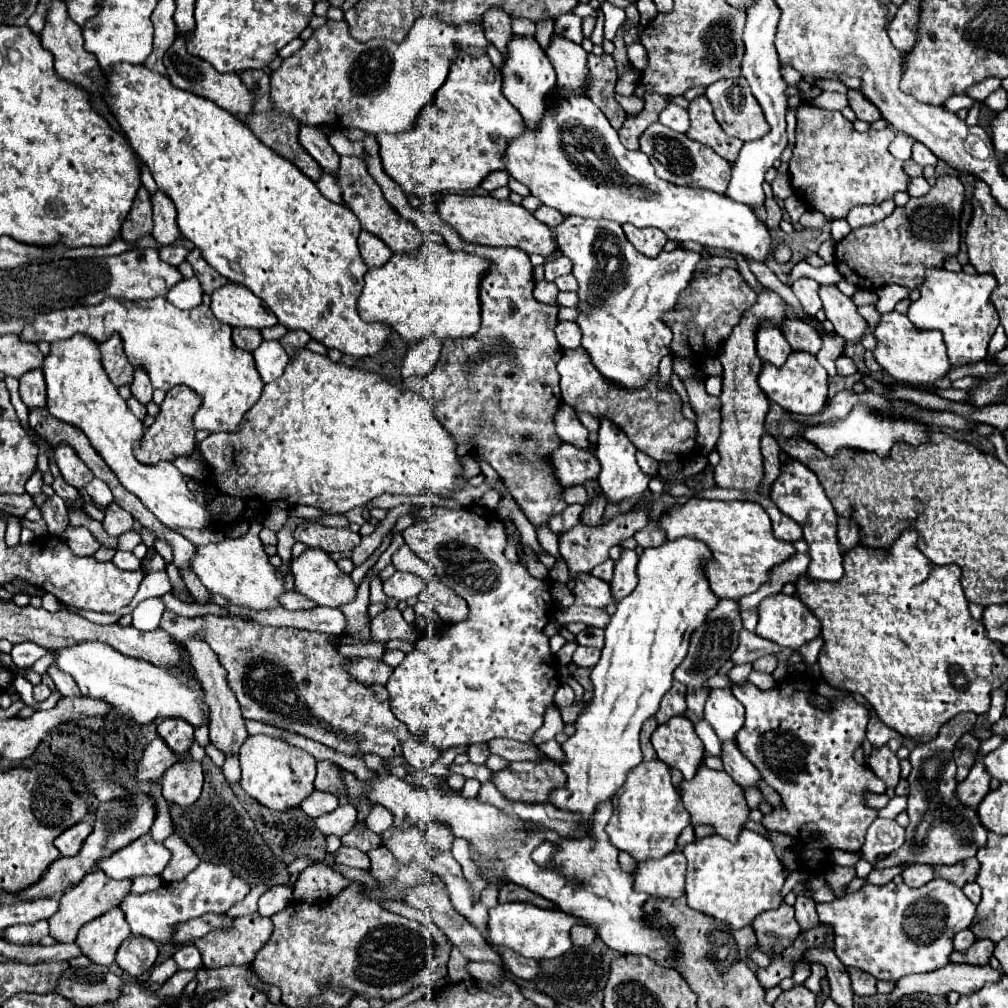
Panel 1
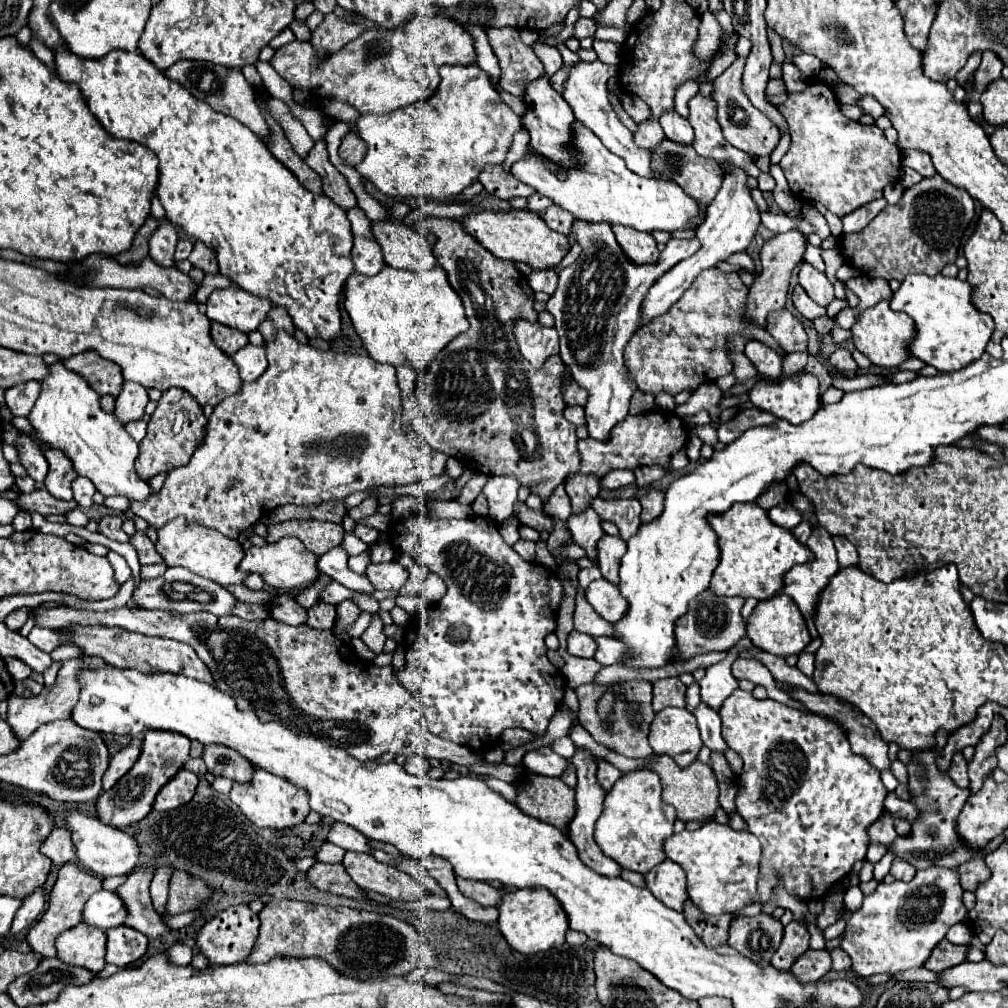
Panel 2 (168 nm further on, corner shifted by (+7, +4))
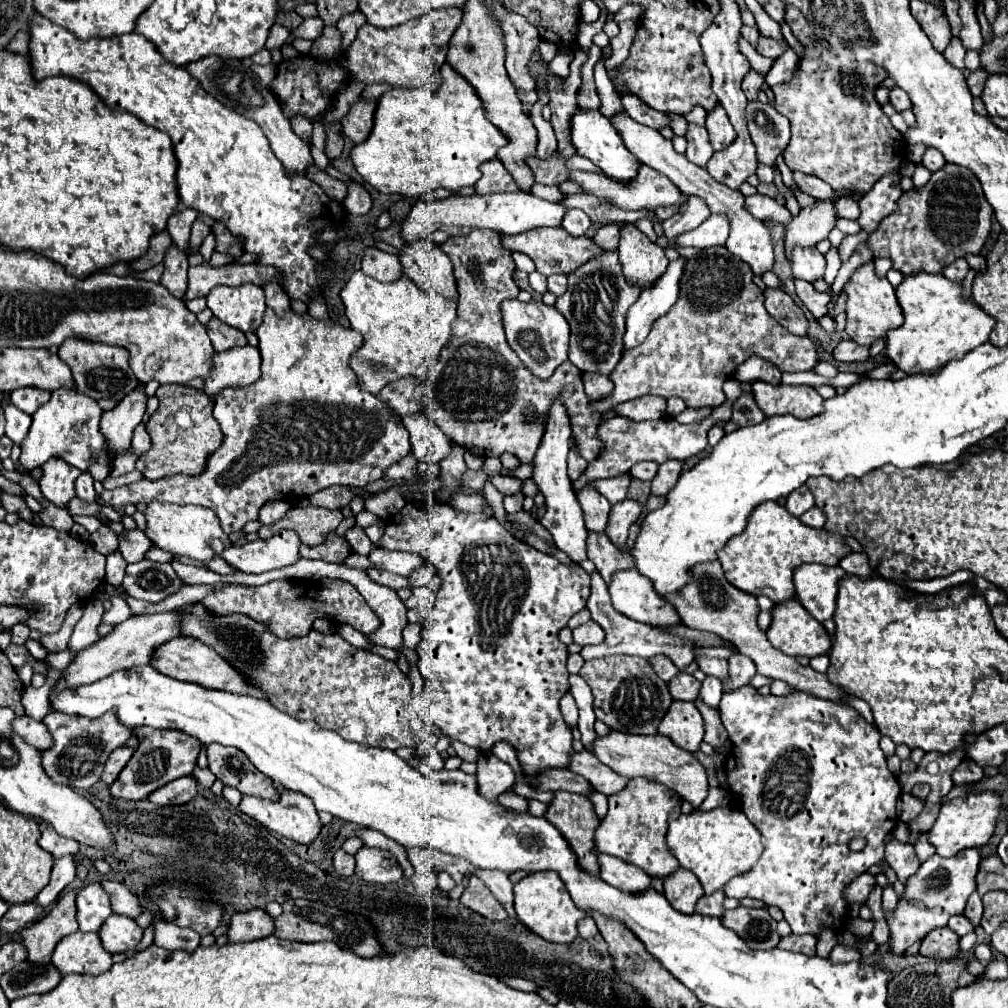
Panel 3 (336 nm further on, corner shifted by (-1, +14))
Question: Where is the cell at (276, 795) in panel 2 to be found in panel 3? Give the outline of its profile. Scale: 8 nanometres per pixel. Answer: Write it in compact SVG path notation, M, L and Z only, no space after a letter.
M282 790L282 800L278 800L278 804L270 804L270 800L258 800L256 796L242 796L240 802L240 810L254 818L258 824L262 824L264 828L278 832L280 836L296 842L296 844L310 844L318 838L320 830L322 830L322 822L316 814L316 808L312 804L312 800L308 796L302 796L298 792L286 792Z

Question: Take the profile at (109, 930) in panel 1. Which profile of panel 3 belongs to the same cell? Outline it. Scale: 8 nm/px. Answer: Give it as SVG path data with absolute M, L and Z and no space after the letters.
M74 932L62 938L52 954L52 964L60 976L102 974L112 966L112 956L102 948L96 932Z

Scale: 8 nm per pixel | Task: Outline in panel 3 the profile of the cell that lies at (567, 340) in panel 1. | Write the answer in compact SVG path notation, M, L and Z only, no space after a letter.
M504 300L500 306L502 312L502 324L506 332L506 340L510 342L510 348L518 354L524 368L528 368L536 378L546 380L554 374L554 370L566 362L568 352L568 336L570 326L566 318L552 306L546 306L542 300Z

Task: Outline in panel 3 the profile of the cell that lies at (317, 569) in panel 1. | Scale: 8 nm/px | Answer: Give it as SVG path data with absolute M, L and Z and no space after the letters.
M280 530L268 540L254 540L242 546L222 548L218 540L210 540L210 548L222 556L234 570L246 574L260 574L274 568L290 566L298 560L298 534L292 530Z

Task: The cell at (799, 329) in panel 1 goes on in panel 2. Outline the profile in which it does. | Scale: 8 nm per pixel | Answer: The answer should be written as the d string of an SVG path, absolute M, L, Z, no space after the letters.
M788 310L768 314L768 332L784 352L804 352L808 348L808 336L802 322Z

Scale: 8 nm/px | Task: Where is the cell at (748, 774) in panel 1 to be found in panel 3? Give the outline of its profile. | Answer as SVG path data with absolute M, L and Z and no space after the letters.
M706 676L706 680L702 682L700 698L702 698L706 704L718 708L720 698L722 698L722 682L720 682L716 676Z

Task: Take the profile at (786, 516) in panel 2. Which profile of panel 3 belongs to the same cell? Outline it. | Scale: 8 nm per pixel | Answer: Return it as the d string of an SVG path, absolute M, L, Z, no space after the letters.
M804 484L802 488L798 488L798 490L794 490L790 496L788 496L788 500L786 500L786 510L790 512L790 514L794 514L794 516L802 516L806 510L810 510L814 506L814 496L810 494L810 490L808 490L808 486Z

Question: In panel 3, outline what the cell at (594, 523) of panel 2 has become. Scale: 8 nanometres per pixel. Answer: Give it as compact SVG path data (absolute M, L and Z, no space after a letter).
M590 534L588 558L596 564L600 576L606 580L606 584L610 584L614 572L634 568L634 558L626 550L620 550L618 546L614 546L608 540L608 536Z

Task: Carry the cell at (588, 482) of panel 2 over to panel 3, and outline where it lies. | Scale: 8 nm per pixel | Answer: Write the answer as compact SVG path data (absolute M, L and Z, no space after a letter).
M586 486L578 494L578 502L584 512L584 522L588 532L594 534L606 534L606 524L608 524L608 512L610 512L610 502L600 496L594 488Z

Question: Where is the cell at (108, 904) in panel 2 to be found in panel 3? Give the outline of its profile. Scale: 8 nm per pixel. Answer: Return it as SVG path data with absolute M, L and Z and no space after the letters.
M90 884L76 894L76 910L80 932L98 932L104 920L112 914L108 894L100 884Z

